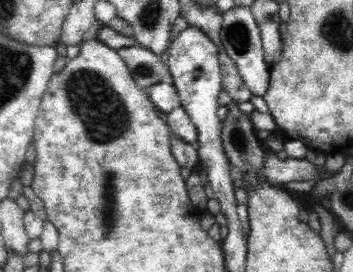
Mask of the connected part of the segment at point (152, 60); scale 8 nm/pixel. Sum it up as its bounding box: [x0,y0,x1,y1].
[117,45,166,89]

